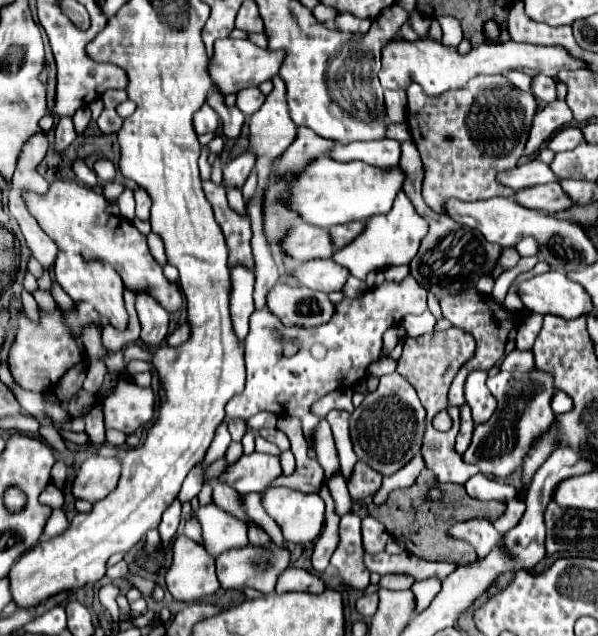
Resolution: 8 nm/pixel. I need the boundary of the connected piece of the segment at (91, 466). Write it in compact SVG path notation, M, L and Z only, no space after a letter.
M93 455L81 465L73 481L73 495L83 497L89 503L95 503L117 487L119 477L121 477L121 461L117 457Z

